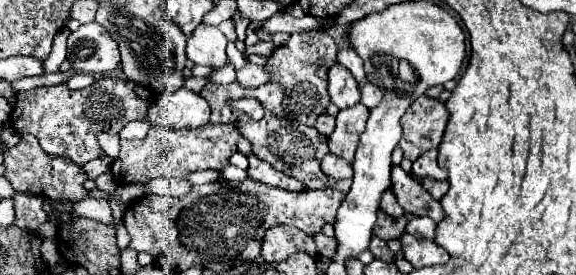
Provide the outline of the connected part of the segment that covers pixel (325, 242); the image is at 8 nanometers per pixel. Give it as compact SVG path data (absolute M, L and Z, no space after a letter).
M315 233L313 239L315 239L315 245L317 245L321 257L327 257L327 259L335 257L335 253L337 253L337 239L335 237L327 237L323 233Z

